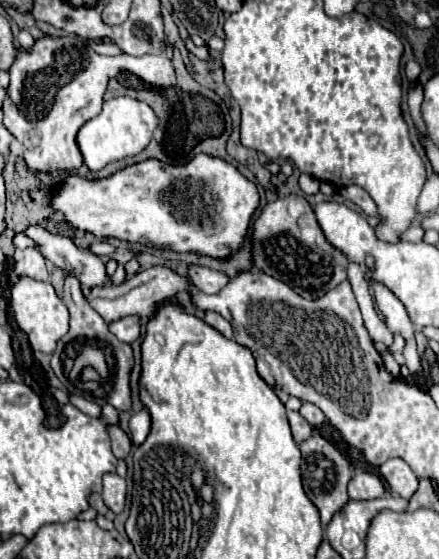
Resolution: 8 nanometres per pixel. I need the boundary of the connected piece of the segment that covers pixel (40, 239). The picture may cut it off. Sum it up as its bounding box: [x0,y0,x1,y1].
[25,224,109,286]

